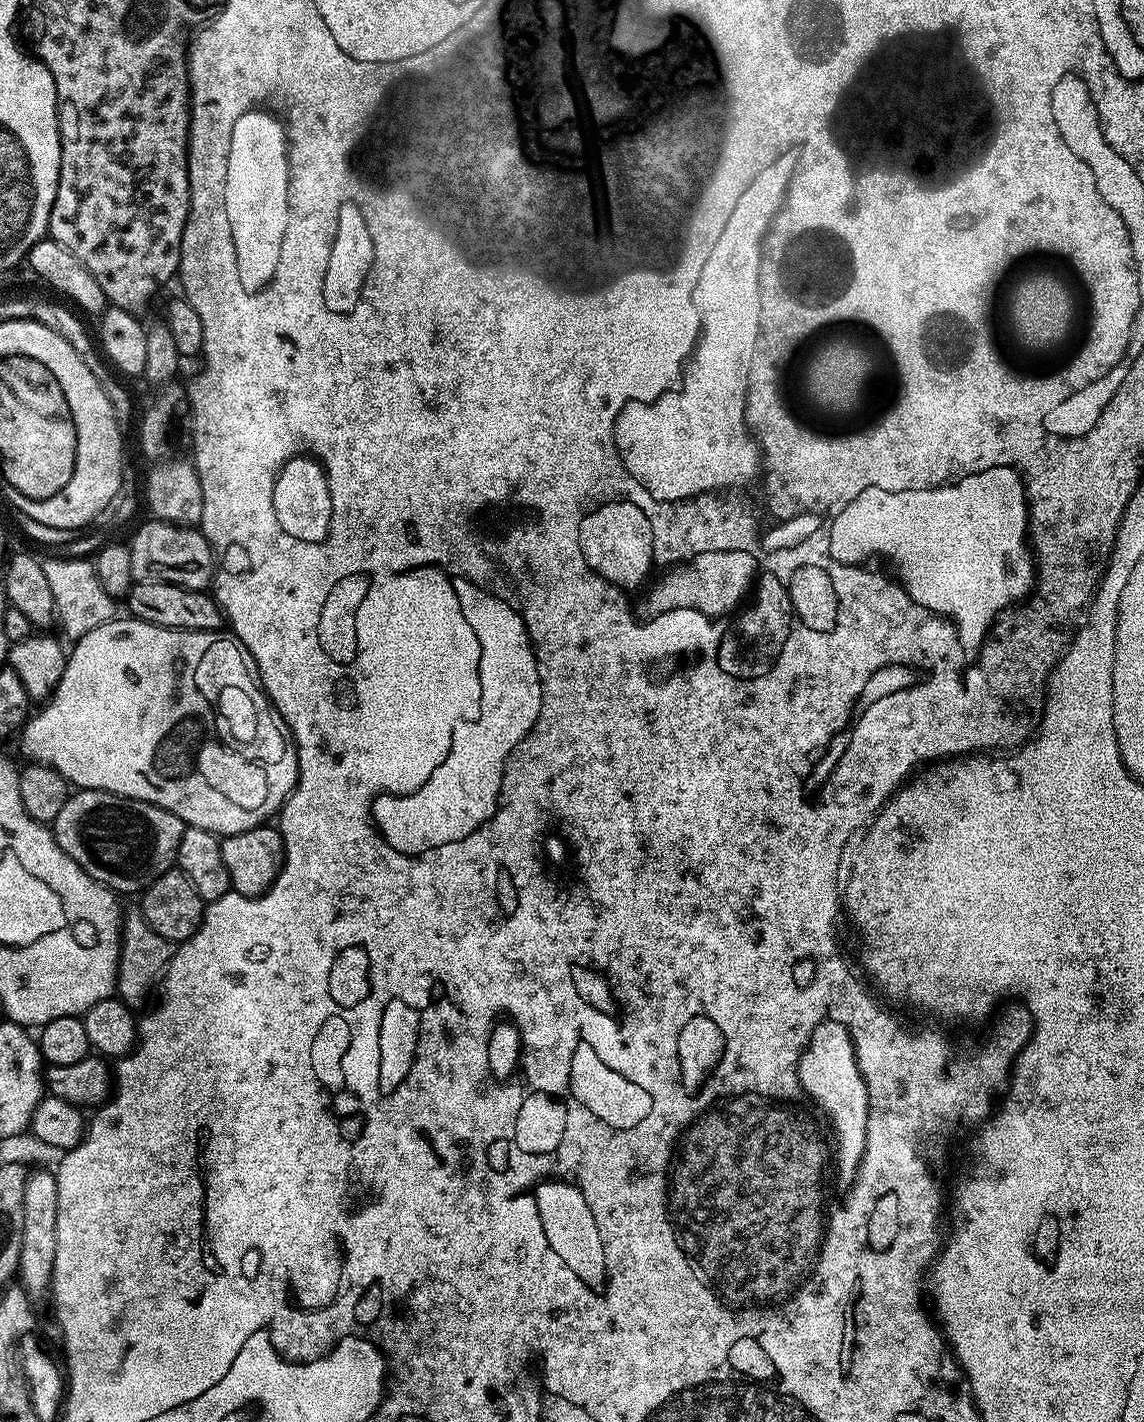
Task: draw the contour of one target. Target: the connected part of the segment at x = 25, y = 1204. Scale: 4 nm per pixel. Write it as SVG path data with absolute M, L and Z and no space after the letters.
M40 1168L37 1172L29 1171L24 1177L24 1193L22 1194L22 1242L20 1243L20 1267L18 1284L32 1298L37 1298L49 1291L52 1286L54 1270L54 1242L58 1234L58 1182L55 1171Z

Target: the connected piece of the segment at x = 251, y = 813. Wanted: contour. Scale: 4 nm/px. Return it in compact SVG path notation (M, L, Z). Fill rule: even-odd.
M135 618L118 619L108 619L97 628L85 632L71 645L73 648L67 653L64 673L50 698L45 699L41 703L45 704L37 712L35 709L22 725L18 736L21 750L35 763L56 768L58 774L66 777L69 785L77 789L99 790L105 794L113 792L116 796L128 796L129 801L145 800L147 804L157 804L175 819L177 816L178 819L185 820L185 825L214 832L220 838L233 836L271 821L295 788L300 763L296 760L296 743L292 741L292 730L284 720L278 719L270 697L260 686L256 665L252 663L252 657L245 654L243 644L230 638L229 633L224 630L207 632L193 628L163 628Z

